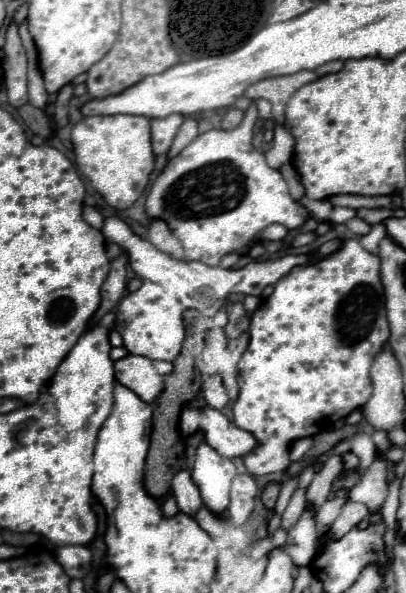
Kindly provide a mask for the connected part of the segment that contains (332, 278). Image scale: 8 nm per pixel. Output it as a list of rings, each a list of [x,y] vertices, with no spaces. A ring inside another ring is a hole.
[[[347,239],[347,241],[343,241],[343,247],[339,247],[331,255],[319,257],[319,261],[313,261],[313,263],[307,263],[307,265],[293,267],[285,277],[281,277],[275,283],[275,289],[273,289],[271,297],[263,299],[261,305],[251,315],[249,337],[251,337],[249,347],[243,353],[243,357],[239,359],[239,365],[237,365],[237,371],[239,371],[239,375],[237,375],[237,379],[239,379],[239,397],[233,403],[233,423],[239,429],[251,431],[251,435],[255,435],[255,439],[257,439],[257,447],[249,455],[243,457],[243,463],[247,467],[247,471],[251,475],[269,475],[269,473],[285,471],[289,467],[289,463],[291,463],[289,449],[291,449],[293,441],[303,439],[303,437],[313,437],[321,431],[329,431],[335,421],[347,417],[353,409],[365,405],[367,399],[371,397],[373,385],[371,385],[371,379],[369,379],[369,369],[371,369],[373,357],[383,347],[383,343],[389,339],[389,325],[387,325],[387,317],[385,317],[385,293],[383,293],[383,285],[381,285],[381,259],[377,255],[365,251],[357,239]]]

